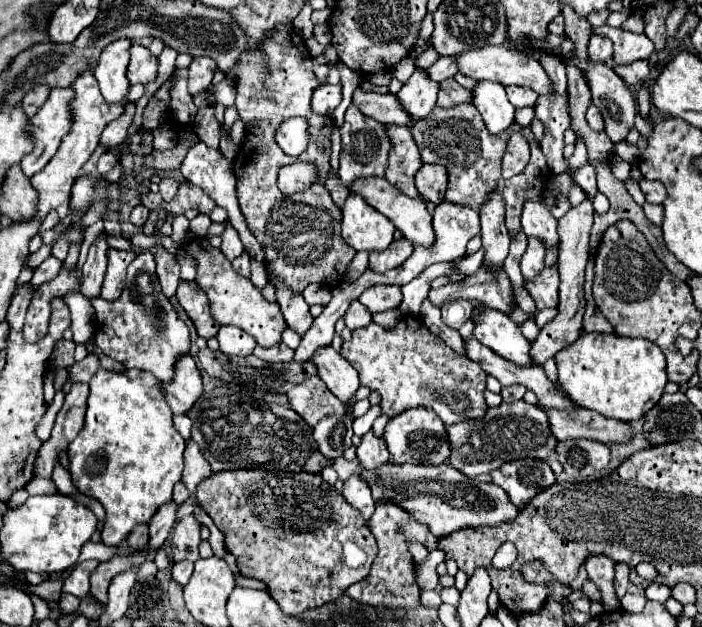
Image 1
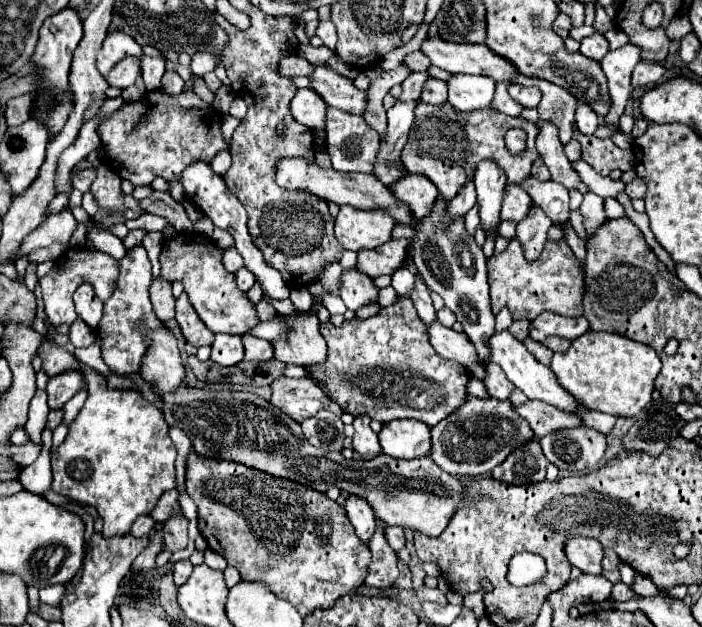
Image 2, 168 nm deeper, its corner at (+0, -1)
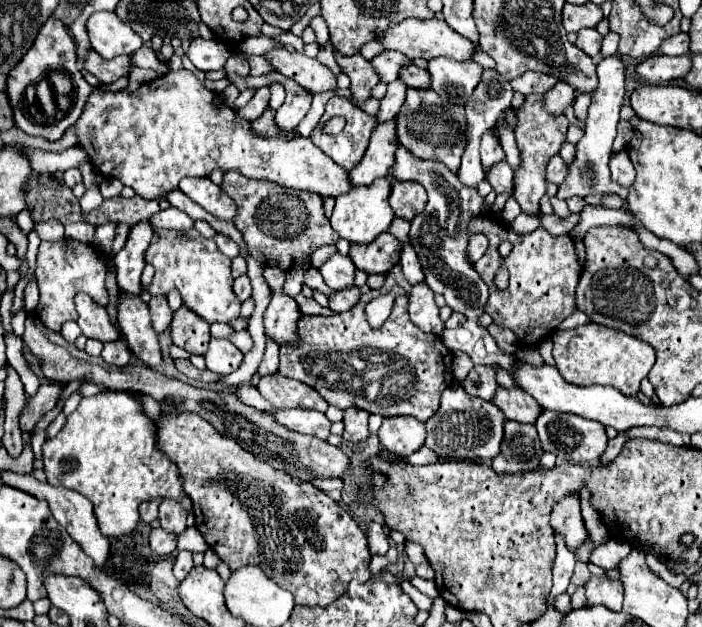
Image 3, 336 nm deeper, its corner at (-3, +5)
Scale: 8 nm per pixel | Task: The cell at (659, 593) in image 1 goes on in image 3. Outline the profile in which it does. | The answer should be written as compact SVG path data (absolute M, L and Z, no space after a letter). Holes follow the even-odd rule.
M609 539L605 545L599 545L591 551L589 555L589 563L597 565L597 567L603 567L603 569L615 569L617 563L627 557L631 551L631 545L627 545L625 541L619 541L619 539Z

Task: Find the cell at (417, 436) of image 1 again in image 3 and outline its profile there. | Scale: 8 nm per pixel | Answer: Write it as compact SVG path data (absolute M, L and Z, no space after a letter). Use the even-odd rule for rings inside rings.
M385 417L379 427L379 441L387 451L407 457L423 445L425 425L415 417Z

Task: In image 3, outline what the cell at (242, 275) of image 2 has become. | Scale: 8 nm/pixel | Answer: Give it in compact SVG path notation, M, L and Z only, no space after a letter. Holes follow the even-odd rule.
M247 275L237 277L235 283L233 283L233 291L235 291L235 295L237 295L239 301L249 299L249 297L251 297L251 283L249 283L249 277L247 277Z

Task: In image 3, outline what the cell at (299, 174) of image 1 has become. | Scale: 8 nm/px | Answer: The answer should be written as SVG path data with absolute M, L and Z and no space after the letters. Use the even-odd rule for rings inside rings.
M187 69L169 71L149 83L143 83L137 91L103 91L95 87L85 103L85 109L73 125L77 133L77 145L85 149L89 161L103 177L115 177L123 185L131 187L143 199L165 197L177 189L183 177L209 177L213 169L239 171L249 179L273 181L281 187L293 187L317 193L321 197L339 197L353 185L347 181L347 171L339 169L321 149L317 149L307 137L261 137L251 129L251 123L241 119L237 111L225 107L217 93L205 89L205 85Z

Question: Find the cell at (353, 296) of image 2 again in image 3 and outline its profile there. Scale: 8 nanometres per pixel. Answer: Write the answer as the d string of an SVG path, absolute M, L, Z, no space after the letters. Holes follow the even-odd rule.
M335 253L333 257L329 257L319 269L317 269L323 277L323 281L333 289L347 289L353 285L353 275L355 275L355 265L351 265L349 257Z

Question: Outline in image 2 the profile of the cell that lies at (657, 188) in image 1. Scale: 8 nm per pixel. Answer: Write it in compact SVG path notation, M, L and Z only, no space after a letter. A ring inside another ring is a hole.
M636 177L632 183L626 185L626 195L630 195L632 199L644 199L646 197L646 183Z

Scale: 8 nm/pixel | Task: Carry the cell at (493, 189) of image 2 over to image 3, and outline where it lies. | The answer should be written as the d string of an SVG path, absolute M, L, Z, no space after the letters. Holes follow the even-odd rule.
M487 129L481 137L481 163L483 167L491 167L493 163L497 161L503 161L505 159L505 153L499 145L499 139L495 137L495 133L491 133L491 129Z

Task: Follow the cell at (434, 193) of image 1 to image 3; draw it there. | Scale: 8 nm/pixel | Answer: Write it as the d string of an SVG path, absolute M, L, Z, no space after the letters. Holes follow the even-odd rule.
M395 181L389 195L389 205L395 211L395 217L411 221L415 215L419 215L425 209L427 193L421 185L415 185L413 181Z

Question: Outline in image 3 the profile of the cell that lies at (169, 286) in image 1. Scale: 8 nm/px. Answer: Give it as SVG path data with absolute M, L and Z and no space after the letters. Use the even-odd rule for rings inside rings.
M153 297L149 301L149 311L151 311L151 325L153 325L155 333L165 331L171 323L171 315L173 315L173 311L167 305L167 299L165 297Z

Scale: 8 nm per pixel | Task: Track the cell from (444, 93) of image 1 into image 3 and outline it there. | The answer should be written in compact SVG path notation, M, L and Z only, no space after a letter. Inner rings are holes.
M405 65L399 71L399 79L409 85L409 87L419 87L419 89L427 89L427 71L419 69L415 65Z

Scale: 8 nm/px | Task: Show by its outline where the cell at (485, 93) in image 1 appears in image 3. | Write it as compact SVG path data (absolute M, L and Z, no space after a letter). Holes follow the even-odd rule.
M449 57L429 59L427 71L431 77L431 89L445 101L465 103L471 89L479 83L483 67L475 61L455 61Z

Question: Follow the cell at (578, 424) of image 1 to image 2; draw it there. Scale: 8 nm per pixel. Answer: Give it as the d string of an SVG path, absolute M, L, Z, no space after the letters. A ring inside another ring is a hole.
M528 401L520 407L516 407L516 411L530 423L532 431L536 431L538 437L550 435L560 429L570 429L570 427L582 425L582 419L578 415L560 411L558 407L552 407L550 403L544 403L544 401Z

